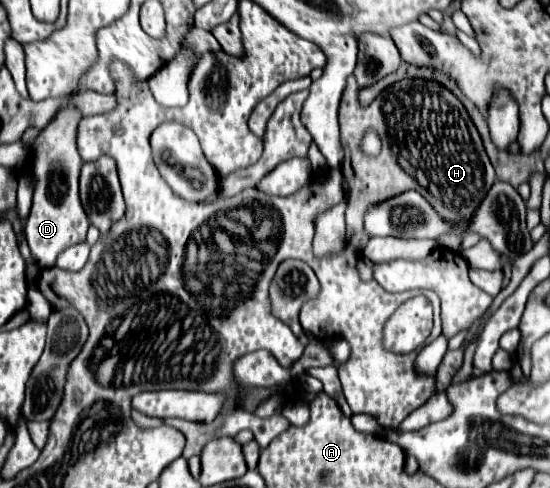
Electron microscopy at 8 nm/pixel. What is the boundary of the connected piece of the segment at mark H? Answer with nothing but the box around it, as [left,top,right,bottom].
[339,78,495,252]

